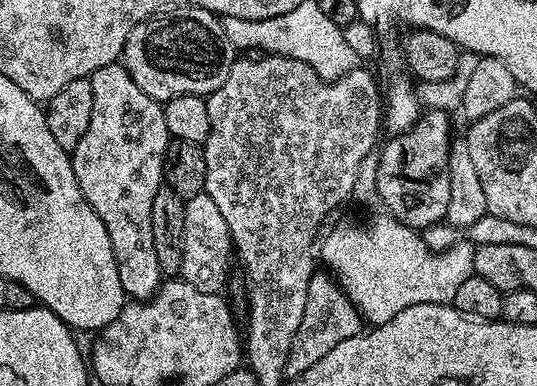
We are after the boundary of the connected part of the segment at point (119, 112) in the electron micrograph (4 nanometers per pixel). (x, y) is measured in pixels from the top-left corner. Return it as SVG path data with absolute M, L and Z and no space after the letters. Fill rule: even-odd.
M125 64L100 67L90 74L89 79L92 83L92 123L88 123L84 139L80 139L70 153L72 171L76 175L76 183L80 183L80 191L84 191L84 199L88 199L92 211L100 215L100 223L104 223L108 239L112 239L112 255L116 255L120 287L124 287L127 298L141 303L152 297L164 280L152 244L152 199L156 199L156 191L164 185L164 155L172 138L164 123L162 105L136 87L136 79L132 79Z

